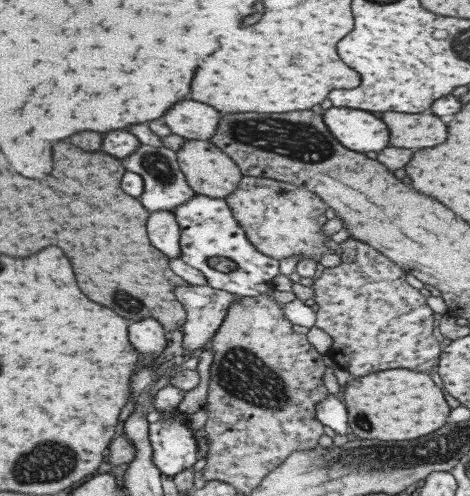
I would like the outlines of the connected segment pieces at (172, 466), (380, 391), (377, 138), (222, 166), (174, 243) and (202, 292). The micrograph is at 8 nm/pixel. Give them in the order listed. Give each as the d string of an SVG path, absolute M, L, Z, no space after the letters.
M182 412L177 415L162 413L161 418L149 424L152 462L161 474L174 477L197 462L195 430L189 427L187 414Z
M396 368L373 374L350 378L344 388L348 426L358 438L412 440L426 436L449 422L448 414L453 402L432 382L429 373Z
M328 108L322 120L335 139L350 150L364 153L388 146L386 124L370 112L350 108Z
M185 139L181 149L178 149L176 153L179 167L195 193L225 200L239 187L240 179L243 177L239 166L210 140Z
M152 211L148 218L150 242L168 258L180 257L180 229L172 211Z
M186 285L175 288L175 298L185 308L187 319L183 326L184 334L182 344L184 349L197 351L204 349L208 342L211 342L216 334L216 329L220 328L222 321L228 312L229 306L239 299L237 295L212 288L210 285Z

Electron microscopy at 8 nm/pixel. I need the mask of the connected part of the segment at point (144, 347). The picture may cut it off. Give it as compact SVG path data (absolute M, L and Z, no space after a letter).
M146 318L130 324L128 334L136 351L151 354L153 359L158 358L167 346L165 330L155 318Z

